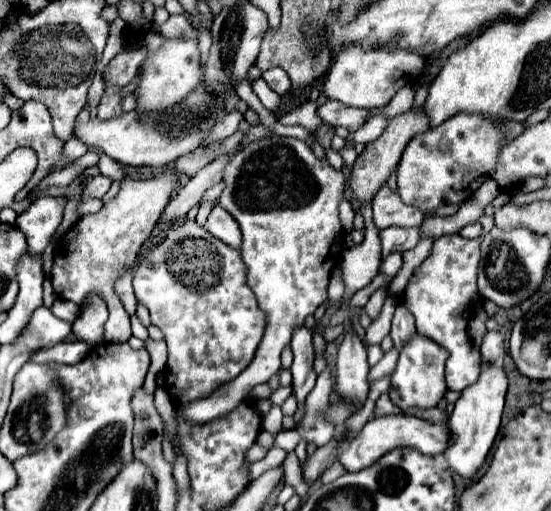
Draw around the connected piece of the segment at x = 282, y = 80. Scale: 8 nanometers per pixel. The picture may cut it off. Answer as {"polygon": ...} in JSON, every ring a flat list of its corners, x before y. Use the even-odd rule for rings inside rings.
{"polygon":[[271,68,267,72,263,72,263,80,267,82,267,86,271,90,275,90,279,96,285,96,291,88,291,82,289,82,289,76,287,72,283,72,281,68]]}

